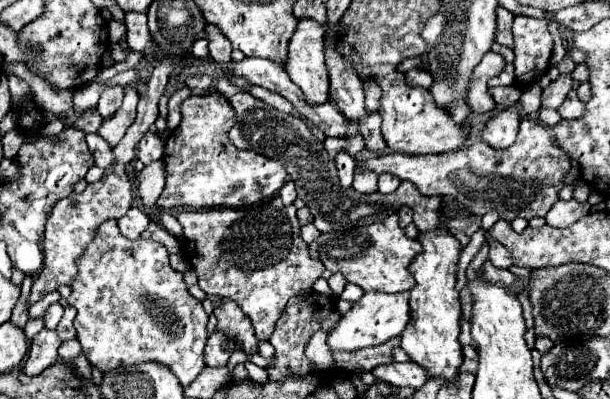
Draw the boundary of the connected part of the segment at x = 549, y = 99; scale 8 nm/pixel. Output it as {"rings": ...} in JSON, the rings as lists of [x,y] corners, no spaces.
{"rings":[[[571,73],[567,75],[559,75],[555,81],[551,81],[551,85],[543,91],[543,107],[559,107],[565,101],[565,95],[571,91],[573,87],[573,77]]]}

